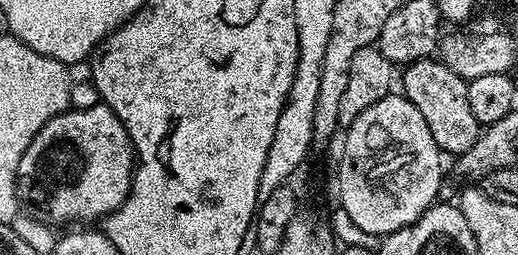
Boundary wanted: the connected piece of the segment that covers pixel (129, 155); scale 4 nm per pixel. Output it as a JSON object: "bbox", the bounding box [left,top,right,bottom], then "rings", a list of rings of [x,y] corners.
{"bbox":[16,102,134,220],"rings":[[[104,102],[90,109],[69,109],[56,115],[30,141],[16,170],[16,194],[21,200],[41,207],[52,219],[103,220],[128,200],[134,174],[134,148],[119,117]]]}

